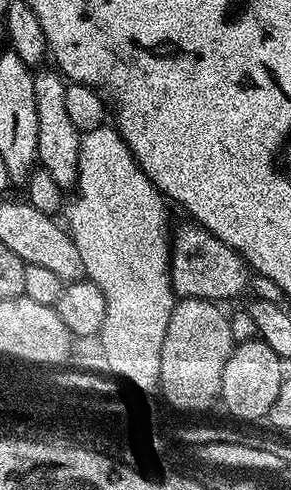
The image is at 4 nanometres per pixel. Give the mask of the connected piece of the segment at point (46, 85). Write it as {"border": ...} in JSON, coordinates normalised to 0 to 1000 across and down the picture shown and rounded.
{"border":[[[144,139],[117,151],[117,178],[124,180],[124,239],[137,278],[131,280],[131,331],[141,345],[192,367],[192,376],[220,392],[241,392],[271,378],[275,337],[282,333],[282,312],[275,294],[285,276],[247,253],[234,239],[234,227],[220,212],[220,188],[234,173],[230,161],[216,159],[196,141]]]}

